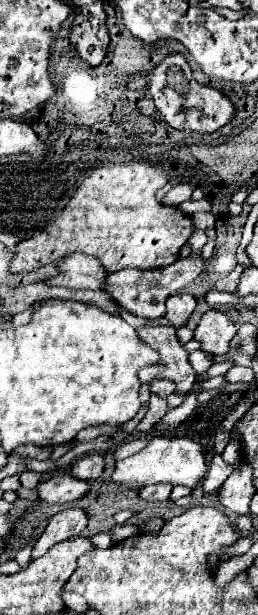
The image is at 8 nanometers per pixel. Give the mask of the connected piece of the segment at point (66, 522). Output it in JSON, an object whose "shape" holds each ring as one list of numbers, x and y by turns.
{"shape":[[64,509,58,515,54,515,42,537,36,541,32,549,32,559,42,557,50,547,54,547,60,541,79,536,86,527,86,521,88,517,82,509]]}

